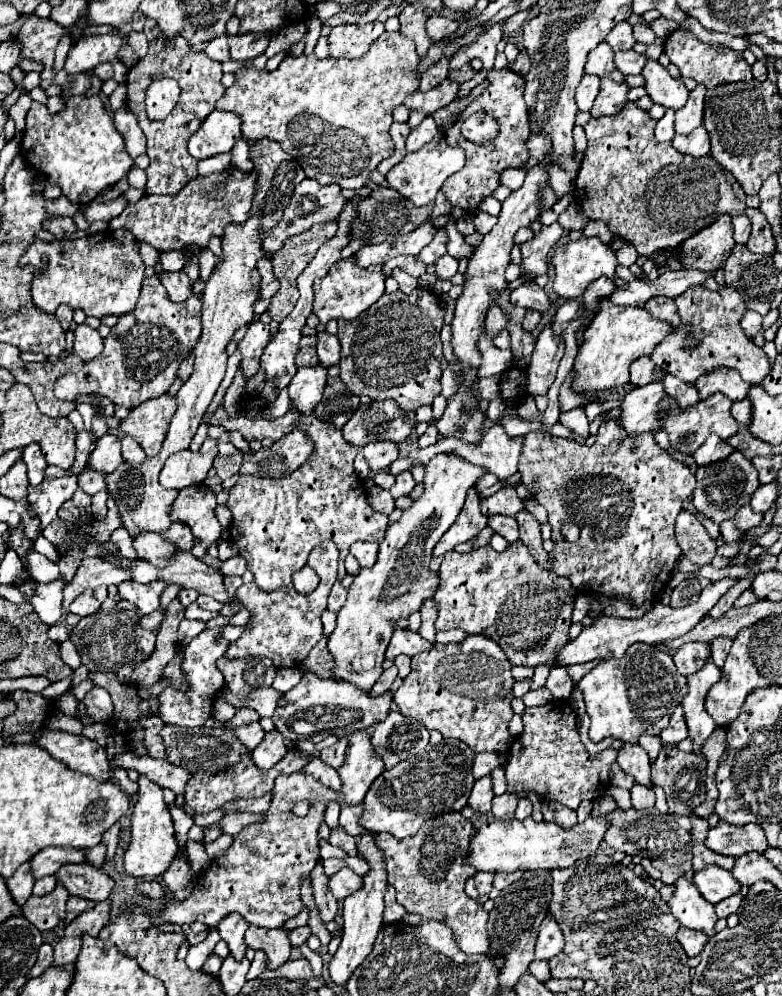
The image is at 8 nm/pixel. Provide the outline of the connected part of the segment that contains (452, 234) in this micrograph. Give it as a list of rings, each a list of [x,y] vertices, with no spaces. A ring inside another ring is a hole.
[[[449,215],[449,221],[447,221],[447,225],[443,227],[443,231],[447,233],[447,253],[451,253],[455,259],[471,257],[473,247],[463,241],[463,235],[461,235],[461,233],[457,231],[457,227],[455,227],[455,217],[453,217],[453,215]]]

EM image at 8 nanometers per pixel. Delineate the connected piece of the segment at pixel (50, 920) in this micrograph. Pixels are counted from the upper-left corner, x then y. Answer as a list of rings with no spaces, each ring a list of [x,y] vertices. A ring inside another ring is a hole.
[[[57,885],[51,893],[43,897],[31,897],[23,905],[23,915],[39,929],[39,931],[49,931],[55,929],[55,925],[65,919],[65,903],[67,903],[69,893],[65,887]]]

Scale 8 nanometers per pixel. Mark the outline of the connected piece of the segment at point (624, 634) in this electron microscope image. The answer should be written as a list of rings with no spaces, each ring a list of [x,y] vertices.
[[[721,579],[711,583],[709,587],[705,587],[699,595],[697,603],[691,603],[687,607],[681,609],[673,609],[673,607],[665,607],[661,603],[655,603],[651,611],[647,611],[641,619],[617,619],[617,617],[607,617],[601,615],[599,619],[595,619],[589,627],[583,627],[583,631],[579,633],[577,639],[569,641],[567,645],[563,645],[557,653],[555,653],[555,663],[557,665],[571,665],[571,663],[585,663],[585,661],[597,661],[597,659],[605,659],[605,657],[621,657],[627,647],[631,643],[649,643],[649,645],[659,645],[661,641],[671,641],[677,639],[681,635],[685,635],[689,629],[693,629],[703,615],[709,613],[709,609],[717,603],[717,599],[721,595],[725,595],[729,591],[729,587],[735,585],[737,579]]]

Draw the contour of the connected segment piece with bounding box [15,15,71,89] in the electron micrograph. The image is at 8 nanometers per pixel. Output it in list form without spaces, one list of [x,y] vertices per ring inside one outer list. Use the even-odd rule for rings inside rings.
[[[27,15],[21,31],[15,41],[21,45],[21,57],[39,63],[41,69],[41,89],[49,89],[51,85],[65,85],[67,75],[53,69],[55,47],[59,43],[61,33],[71,33],[71,27],[61,27],[53,19],[39,19],[37,15]]]

